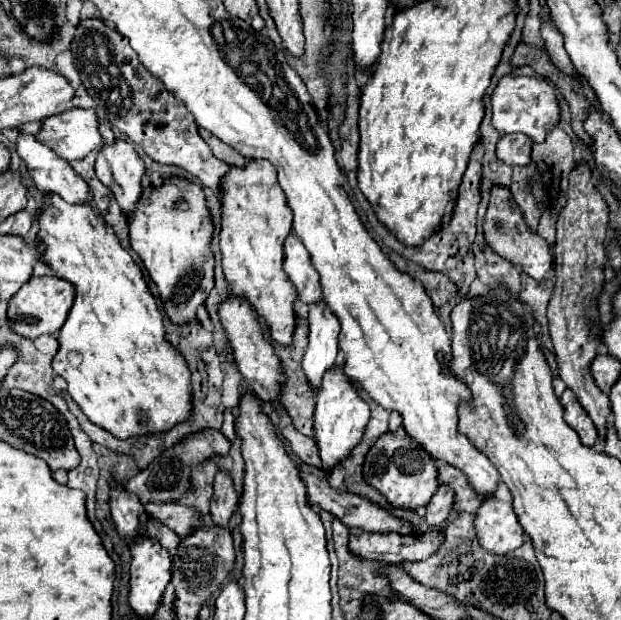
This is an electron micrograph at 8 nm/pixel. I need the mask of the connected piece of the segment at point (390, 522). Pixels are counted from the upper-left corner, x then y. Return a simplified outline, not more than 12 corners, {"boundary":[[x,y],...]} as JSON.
{"boundary":[[301,465],[311,505],[367,533],[417,533],[409,521]]}

